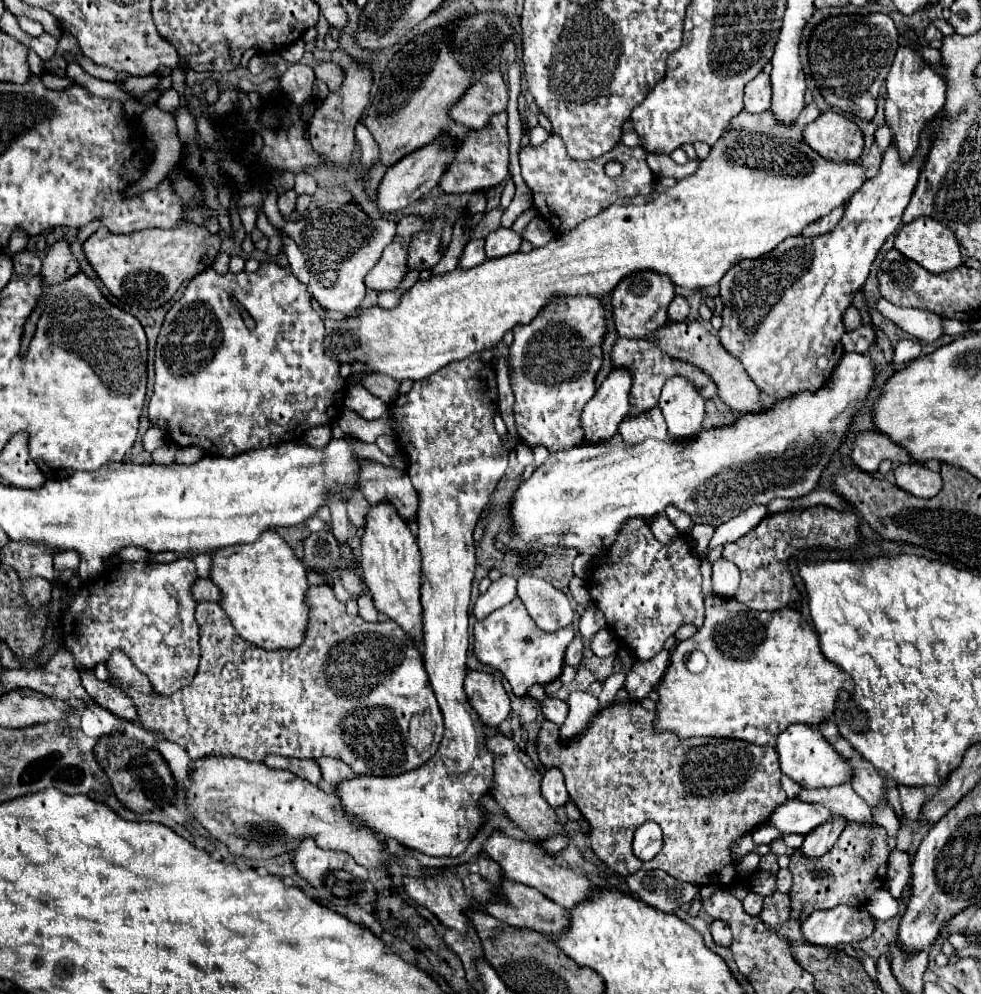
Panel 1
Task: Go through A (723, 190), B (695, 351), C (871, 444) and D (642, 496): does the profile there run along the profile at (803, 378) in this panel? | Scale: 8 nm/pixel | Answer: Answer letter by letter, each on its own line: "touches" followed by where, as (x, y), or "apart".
A: touches (759, 256)
B: touches (738, 362)
C: apart
D: touches (819, 388)

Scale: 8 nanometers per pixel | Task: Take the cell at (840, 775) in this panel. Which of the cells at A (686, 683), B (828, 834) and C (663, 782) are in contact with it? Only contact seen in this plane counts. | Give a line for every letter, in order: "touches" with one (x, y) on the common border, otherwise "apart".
A: touches (792, 725)
B: apart
C: touches (778, 759)

